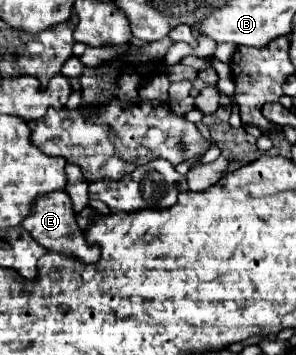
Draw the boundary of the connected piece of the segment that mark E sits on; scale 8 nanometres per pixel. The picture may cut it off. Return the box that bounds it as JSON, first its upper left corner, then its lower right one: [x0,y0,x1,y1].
[22,191,100,263]

